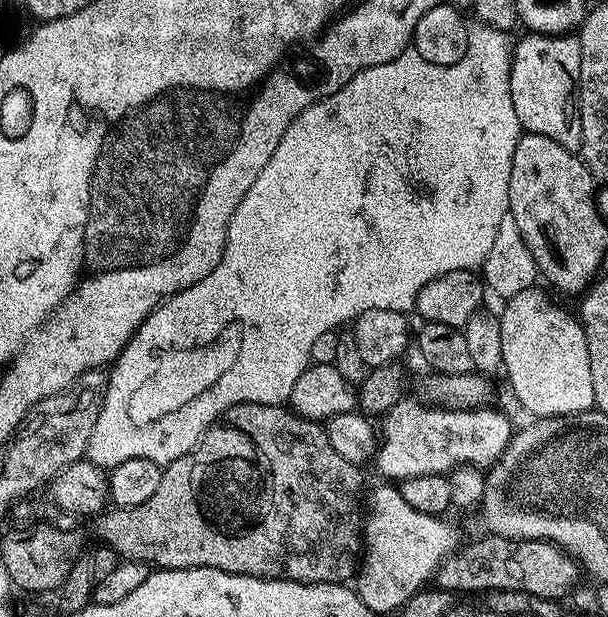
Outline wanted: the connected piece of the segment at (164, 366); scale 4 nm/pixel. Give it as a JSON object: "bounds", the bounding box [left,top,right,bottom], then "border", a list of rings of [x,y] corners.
{"bounds":[86,23,522,470],"border":[[[477,23],[468,33],[466,54],[462,54],[462,58],[457,64],[451,64],[450,66],[438,66],[434,62],[426,62],[426,58],[422,58],[422,54],[418,54],[414,50],[398,54],[398,58],[394,58],[390,62],[382,62],[382,66],[370,66],[366,70],[354,74],[354,78],[350,78],[350,82],[346,82],[346,86],[342,86],[334,94],[322,97],[321,100],[315,100],[309,108],[302,110],[302,114],[298,114],[298,118],[294,118],[294,122],[290,122],[290,126],[286,126],[286,134],[282,134],[282,142],[278,142],[274,154],[270,154],[270,162],[266,162],[266,166],[262,166],[262,170],[258,170],[258,178],[254,178],[254,183],[250,186],[250,190],[246,190],[242,202],[238,202],[238,210],[234,210],[234,214],[230,218],[230,226],[226,230],[224,253],[218,262],[218,266],[214,266],[214,270],[210,270],[210,274],[206,274],[206,278],[202,278],[202,282],[194,282],[186,290],[176,292],[173,296],[169,296],[167,300],[160,301],[160,305],[147,316],[142,322],[142,326],[138,326],[138,330],[132,335],[128,345],[121,350],[120,355],[116,357],[111,365],[110,370],[112,372],[109,371],[107,373],[108,384],[104,387],[104,401],[100,407],[98,418],[94,422],[94,430],[90,434],[90,442],[88,443],[86,459],[90,463],[97,464],[105,470],[111,470],[118,467],[120,463],[127,462],[132,458],[148,458],[161,466],[174,462],[178,458],[182,458],[182,454],[186,454],[189,450],[196,447],[196,443],[204,437],[204,431],[217,423],[228,408],[233,408],[236,404],[287,405],[292,399],[294,382],[298,382],[298,378],[312,364],[310,349],[314,347],[314,341],[322,334],[339,329],[341,326],[355,321],[356,317],[366,314],[366,310],[394,310],[405,314],[411,313],[416,306],[418,290],[422,290],[422,286],[426,286],[426,282],[430,282],[442,274],[450,274],[454,270],[470,272],[483,269],[486,262],[486,254],[490,254],[490,246],[494,242],[494,237],[498,235],[498,226],[501,224],[502,218],[509,215],[510,166],[514,166],[514,146],[518,146],[522,135],[518,114],[514,114],[514,102],[510,98],[510,66],[512,65],[514,40],[513,37],[510,38],[508,36],[511,35],[505,29],[492,28],[489,24]]]}

